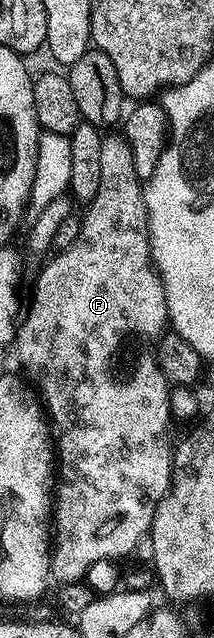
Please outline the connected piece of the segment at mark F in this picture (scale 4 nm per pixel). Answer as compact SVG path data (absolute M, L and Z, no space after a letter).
M103 136L102 142L100 143L100 188L96 190L96 199L92 199L88 202L85 209L86 214L81 214L80 217L82 222L82 234L78 236L76 243L72 243L67 249L57 250L57 252L53 254L55 257L39 271L38 290L35 291L34 298L30 301L30 310L28 310L28 308L25 310L24 316L21 318L20 324L17 326L16 336L16 346L18 345L18 361L24 368L26 368L27 374L25 373L25 376L36 386L37 392L40 394L41 400L44 402L45 408L48 410L49 420L52 422L53 428L56 430L56 473L60 480L56 485L56 504L52 509L52 552L50 554L50 575L55 582L58 580L58 583L61 583L62 585L72 585L81 582L83 578L85 578L88 567L92 567L92 563L114 561L115 559L119 559L118 557L130 557L131 554L133 554L135 547L140 545L140 537L150 531L150 524L152 523L154 512L160 503L160 499L170 489L170 470L172 468L172 445L169 445L169 443L166 442L166 428L169 427L170 421L172 422L172 410L170 407L172 393L168 388L166 376L164 376L164 374L158 369L158 359L156 356L156 339L161 337L168 329L166 292L162 286L162 281L158 278L158 270L154 268L150 260L150 228L148 227L148 211L146 210L144 181L143 178L136 175L136 167L132 163L132 147L128 147L125 136Z

